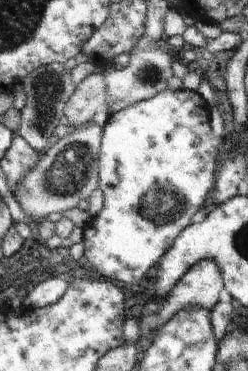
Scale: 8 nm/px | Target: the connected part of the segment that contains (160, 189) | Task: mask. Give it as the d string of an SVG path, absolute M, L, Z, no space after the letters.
M165 89L152 99L147 99L137 104L132 104L126 109L120 110L118 113L112 113L109 116L108 123L103 127L103 136L101 137L101 146L98 154L98 189L104 193L104 208L96 216L92 217L90 222L86 223L84 229L84 246L83 256L81 263L76 268L71 269L69 272L65 272L64 275L50 278L41 284L38 284L28 296L24 297L21 305L22 309L36 309L45 308L46 306L52 306L61 300L69 290L73 281L82 281L90 279L94 276L102 276L103 279L117 280L126 284L126 286L134 286L139 284L146 276L146 273L152 268L152 266L158 265L158 262L162 259L162 256L170 249L170 246L174 243L174 240L185 230L192 222L192 217L205 207L204 202L206 198L210 196L213 185L215 184L215 170L219 156L223 153L223 150L229 146L226 137L215 137L212 134L210 127L210 108L207 107L207 103L197 94L196 91L189 91L185 89L169 90Z

